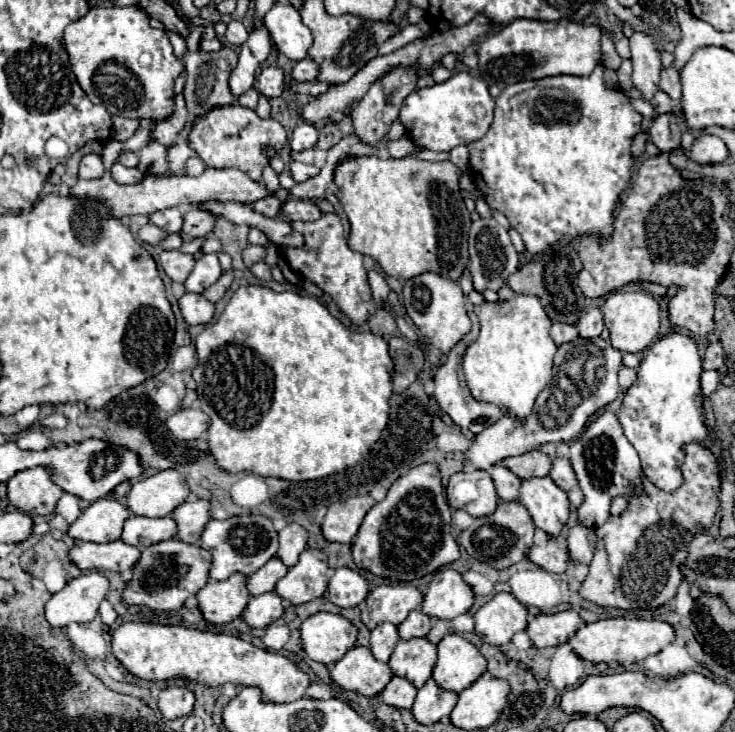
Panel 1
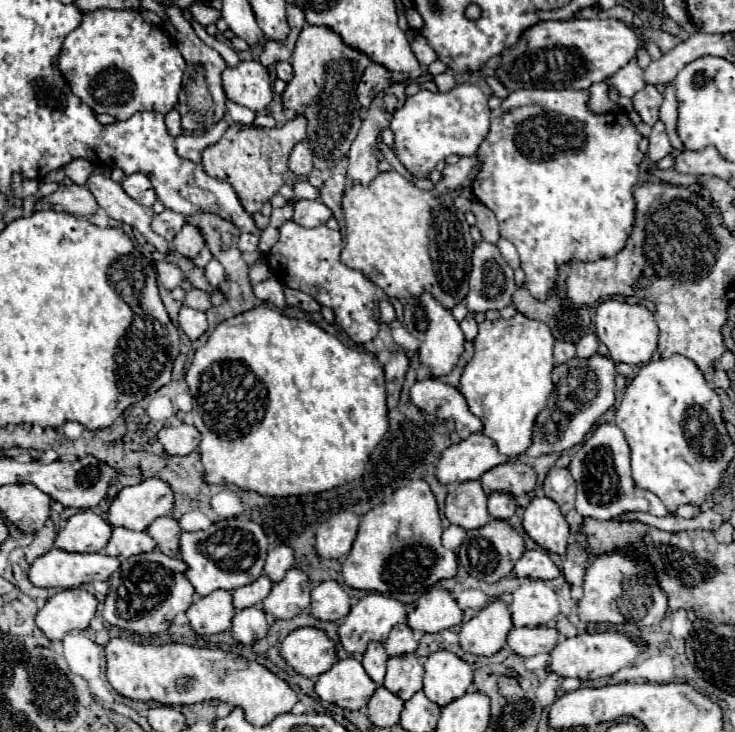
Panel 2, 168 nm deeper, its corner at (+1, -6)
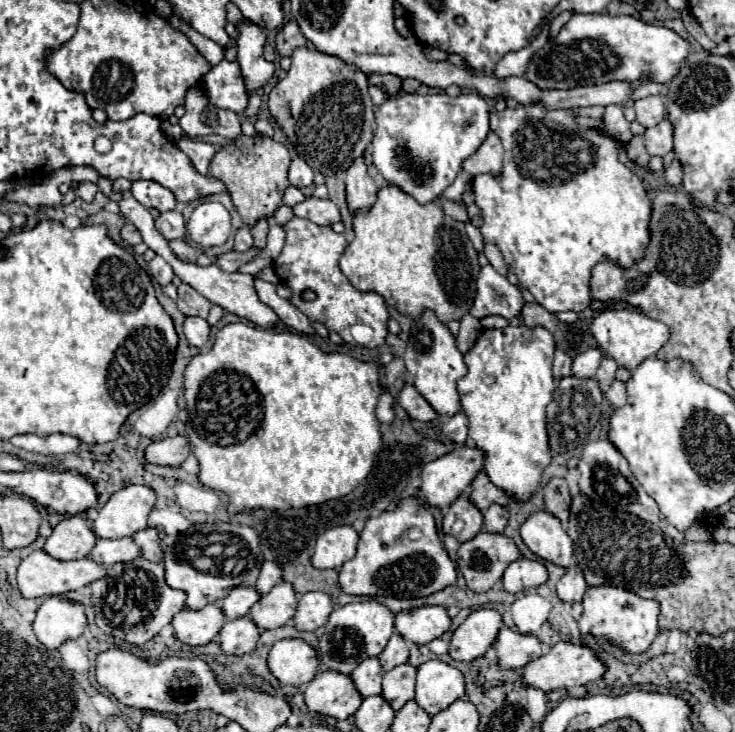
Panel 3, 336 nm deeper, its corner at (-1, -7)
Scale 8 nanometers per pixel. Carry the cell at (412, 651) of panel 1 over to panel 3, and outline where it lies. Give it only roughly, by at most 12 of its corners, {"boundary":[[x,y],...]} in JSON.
{"boundary":[[416,667],[384,673],[382,697],[394,711],[414,699]]}

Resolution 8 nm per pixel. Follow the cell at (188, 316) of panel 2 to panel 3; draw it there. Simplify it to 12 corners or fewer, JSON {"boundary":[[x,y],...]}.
{"boundary":[[186,317],[184,335],[190,345],[204,347],[210,325],[200,317]]}

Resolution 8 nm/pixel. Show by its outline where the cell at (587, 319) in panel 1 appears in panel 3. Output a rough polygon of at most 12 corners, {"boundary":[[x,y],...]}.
{"boundary":[[600,349],[580,353],[572,375],[592,377],[600,365]]}

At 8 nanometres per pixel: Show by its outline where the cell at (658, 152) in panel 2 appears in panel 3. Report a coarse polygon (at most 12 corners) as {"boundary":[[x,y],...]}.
{"boundary":[[664,119],[646,129],[644,143],[650,155],[672,151],[672,123]]}

